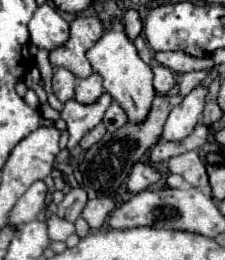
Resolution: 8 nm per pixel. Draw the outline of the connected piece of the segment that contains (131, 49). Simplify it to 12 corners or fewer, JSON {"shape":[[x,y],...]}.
{"shape":[[113,21],[87,51],[105,91],[137,125],[149,115],[151,67]]}

